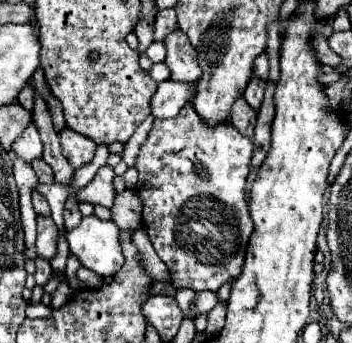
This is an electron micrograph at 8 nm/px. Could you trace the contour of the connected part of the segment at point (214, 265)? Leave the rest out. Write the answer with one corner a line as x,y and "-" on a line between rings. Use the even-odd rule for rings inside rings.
188,101
184,105
184,109
178,113
178,117
174,117
174,119
156,119
156,123
152,125
152,131
148,133
148,139
140,147
140,153
138,153
138,159
136,159
136,165
134,165
138,169
136,193
142,199
142,225
144,225
144,231
148,233
158,257
168,265
168,269
172,273
172,285
176,289
186,287
186,289
192,289
196,293
200,293
200,291
218,291
226,281
232,281
240,275
244,255
246,255
246,247
248,247
248,239
250,239
252,229
254,229
250,213
248,213
248,205
246,205
246,199
244,199
246,177
248,177
248,171
250,171
248,169
250,157
252,157
252,141
248,137
244,137
240,131
236,131
236,127
232,127
230,121
208,125
200,115
196,115
196,109
192,105
192,101

